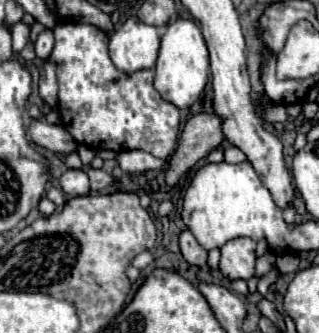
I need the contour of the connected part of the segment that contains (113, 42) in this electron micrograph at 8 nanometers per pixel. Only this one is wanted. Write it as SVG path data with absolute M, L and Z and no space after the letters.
M130 17L110 35L110 59L124 73L152 69L158 49L158 29L142 23L138 17Z

